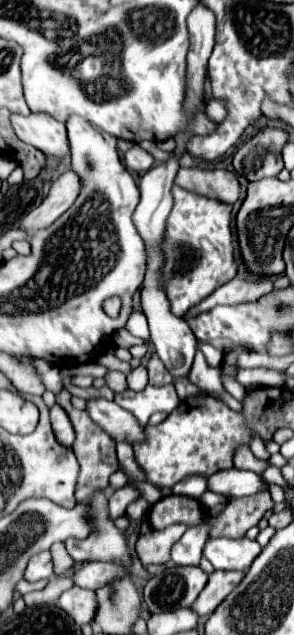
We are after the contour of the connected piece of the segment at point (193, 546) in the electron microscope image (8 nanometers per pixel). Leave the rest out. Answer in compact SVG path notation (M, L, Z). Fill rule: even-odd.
M191 527L185 535L173 545L171 559L175 565L199 565L203 555L203 547L207 541L207 533L199 527Z

